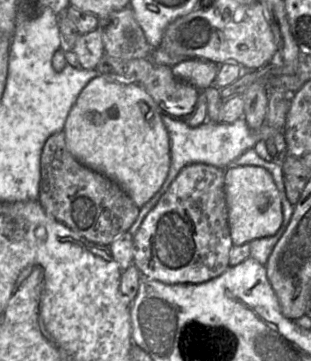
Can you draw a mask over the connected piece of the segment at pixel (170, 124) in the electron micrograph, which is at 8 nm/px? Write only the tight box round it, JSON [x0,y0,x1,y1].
[128,114,283,236]

